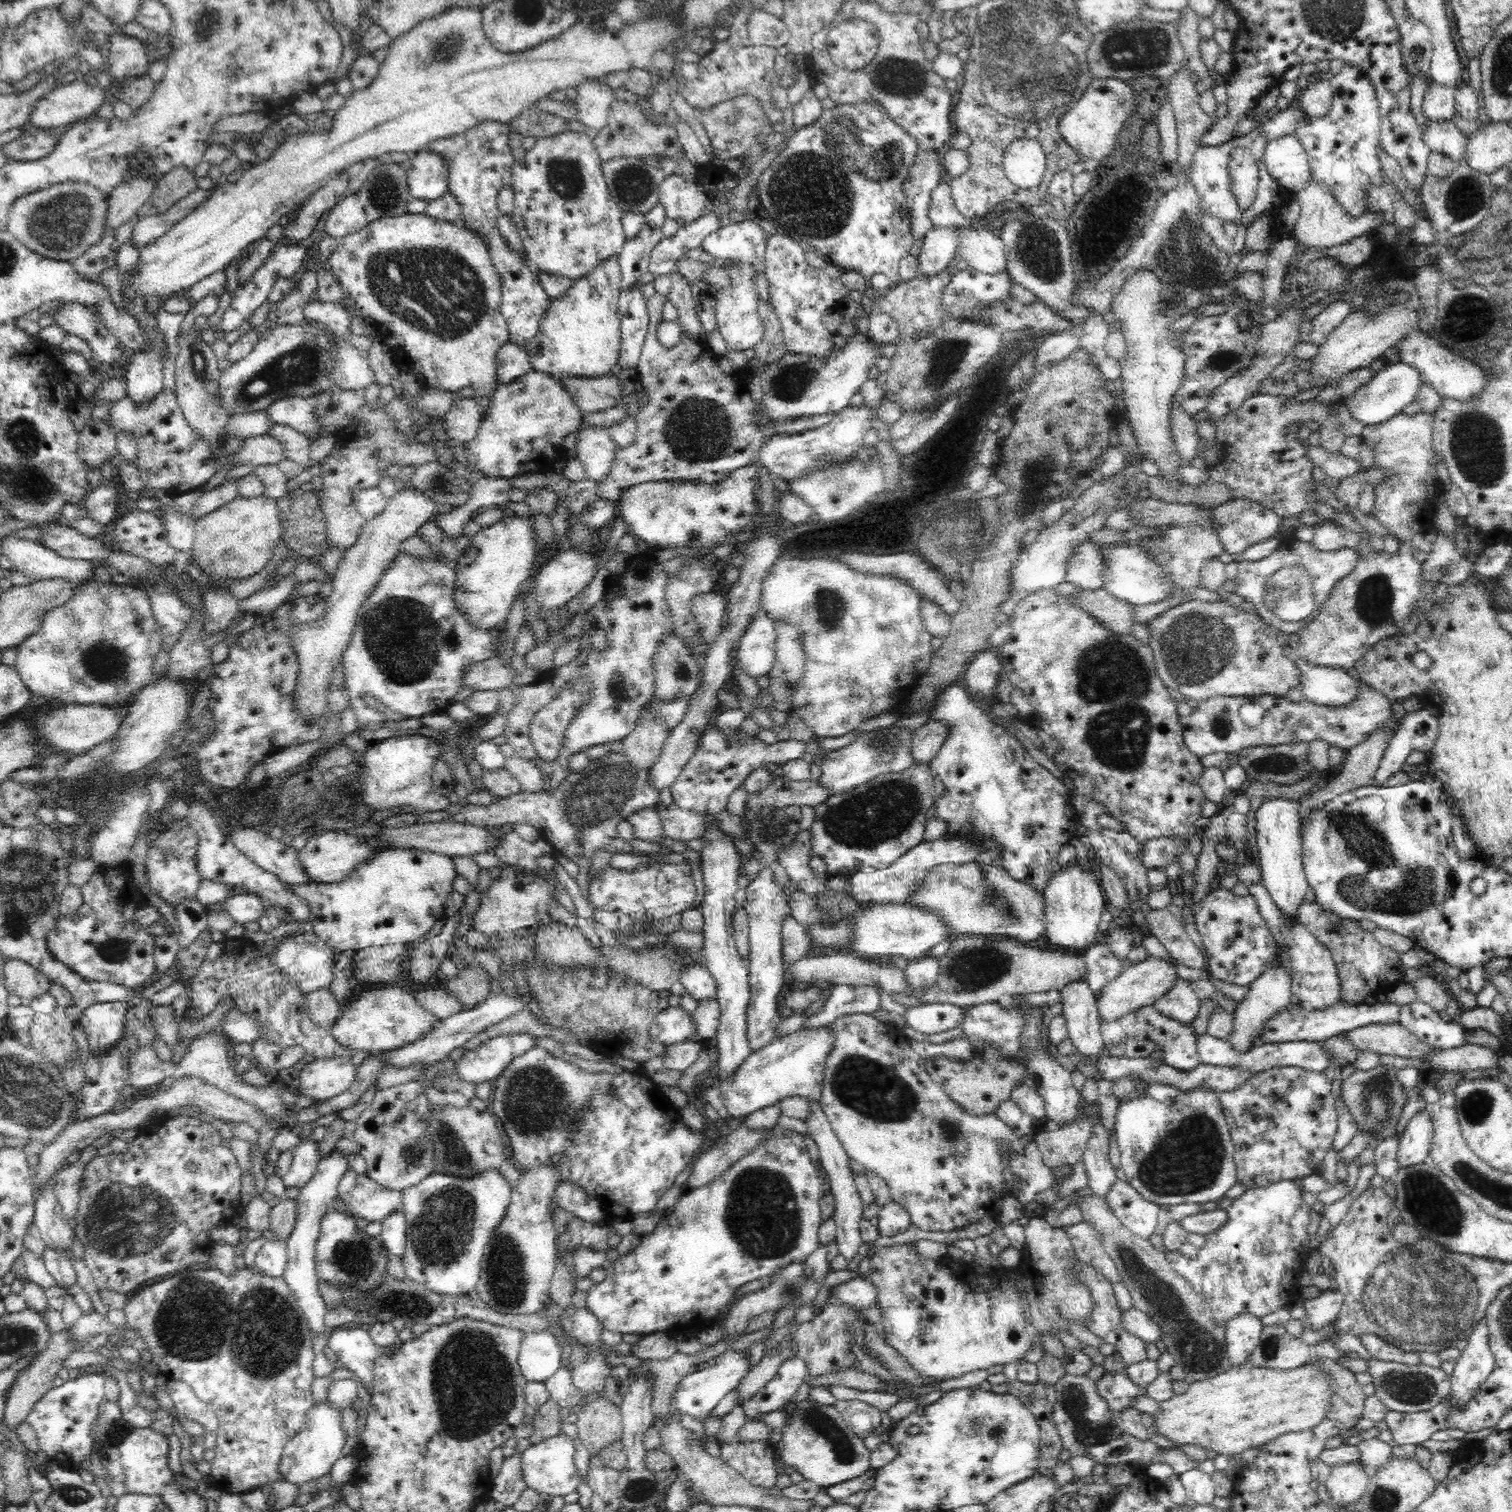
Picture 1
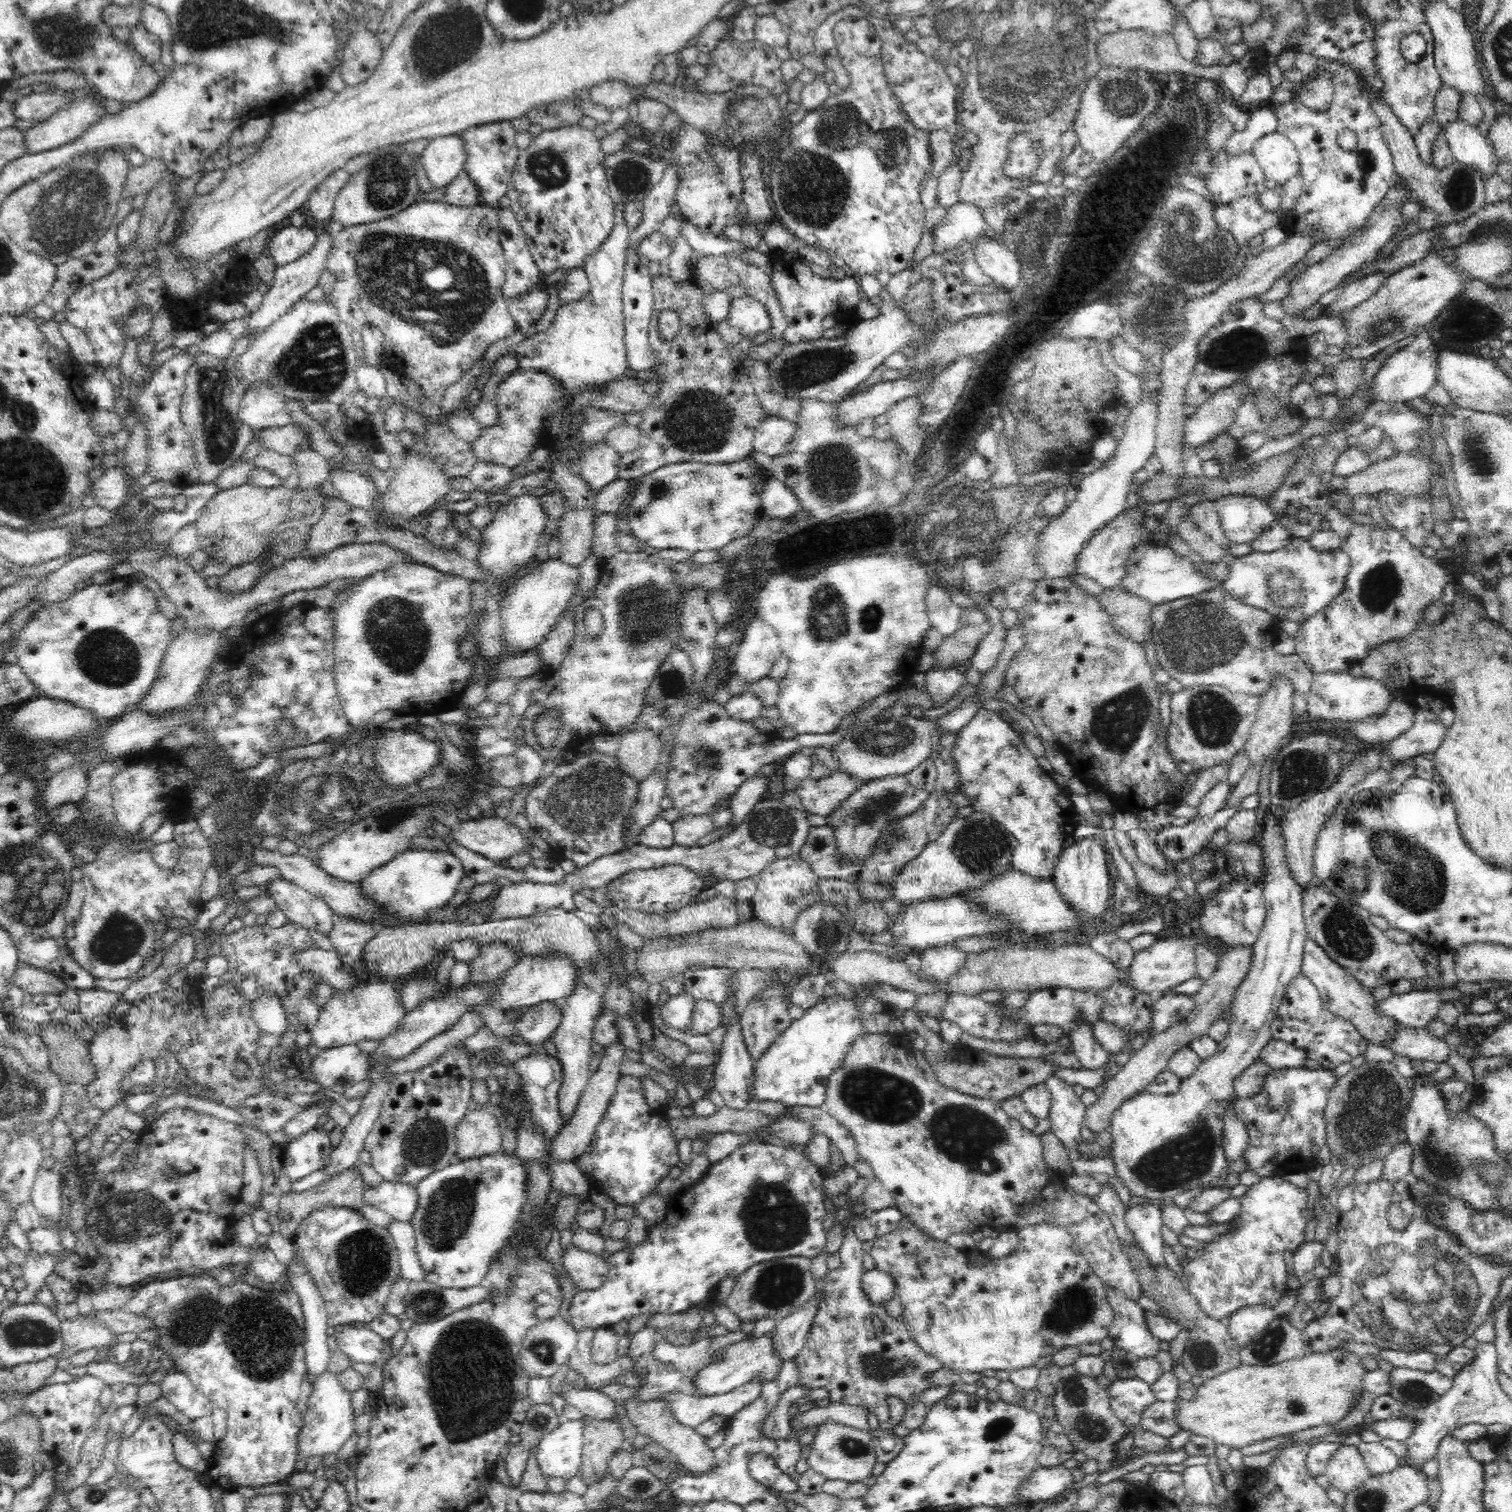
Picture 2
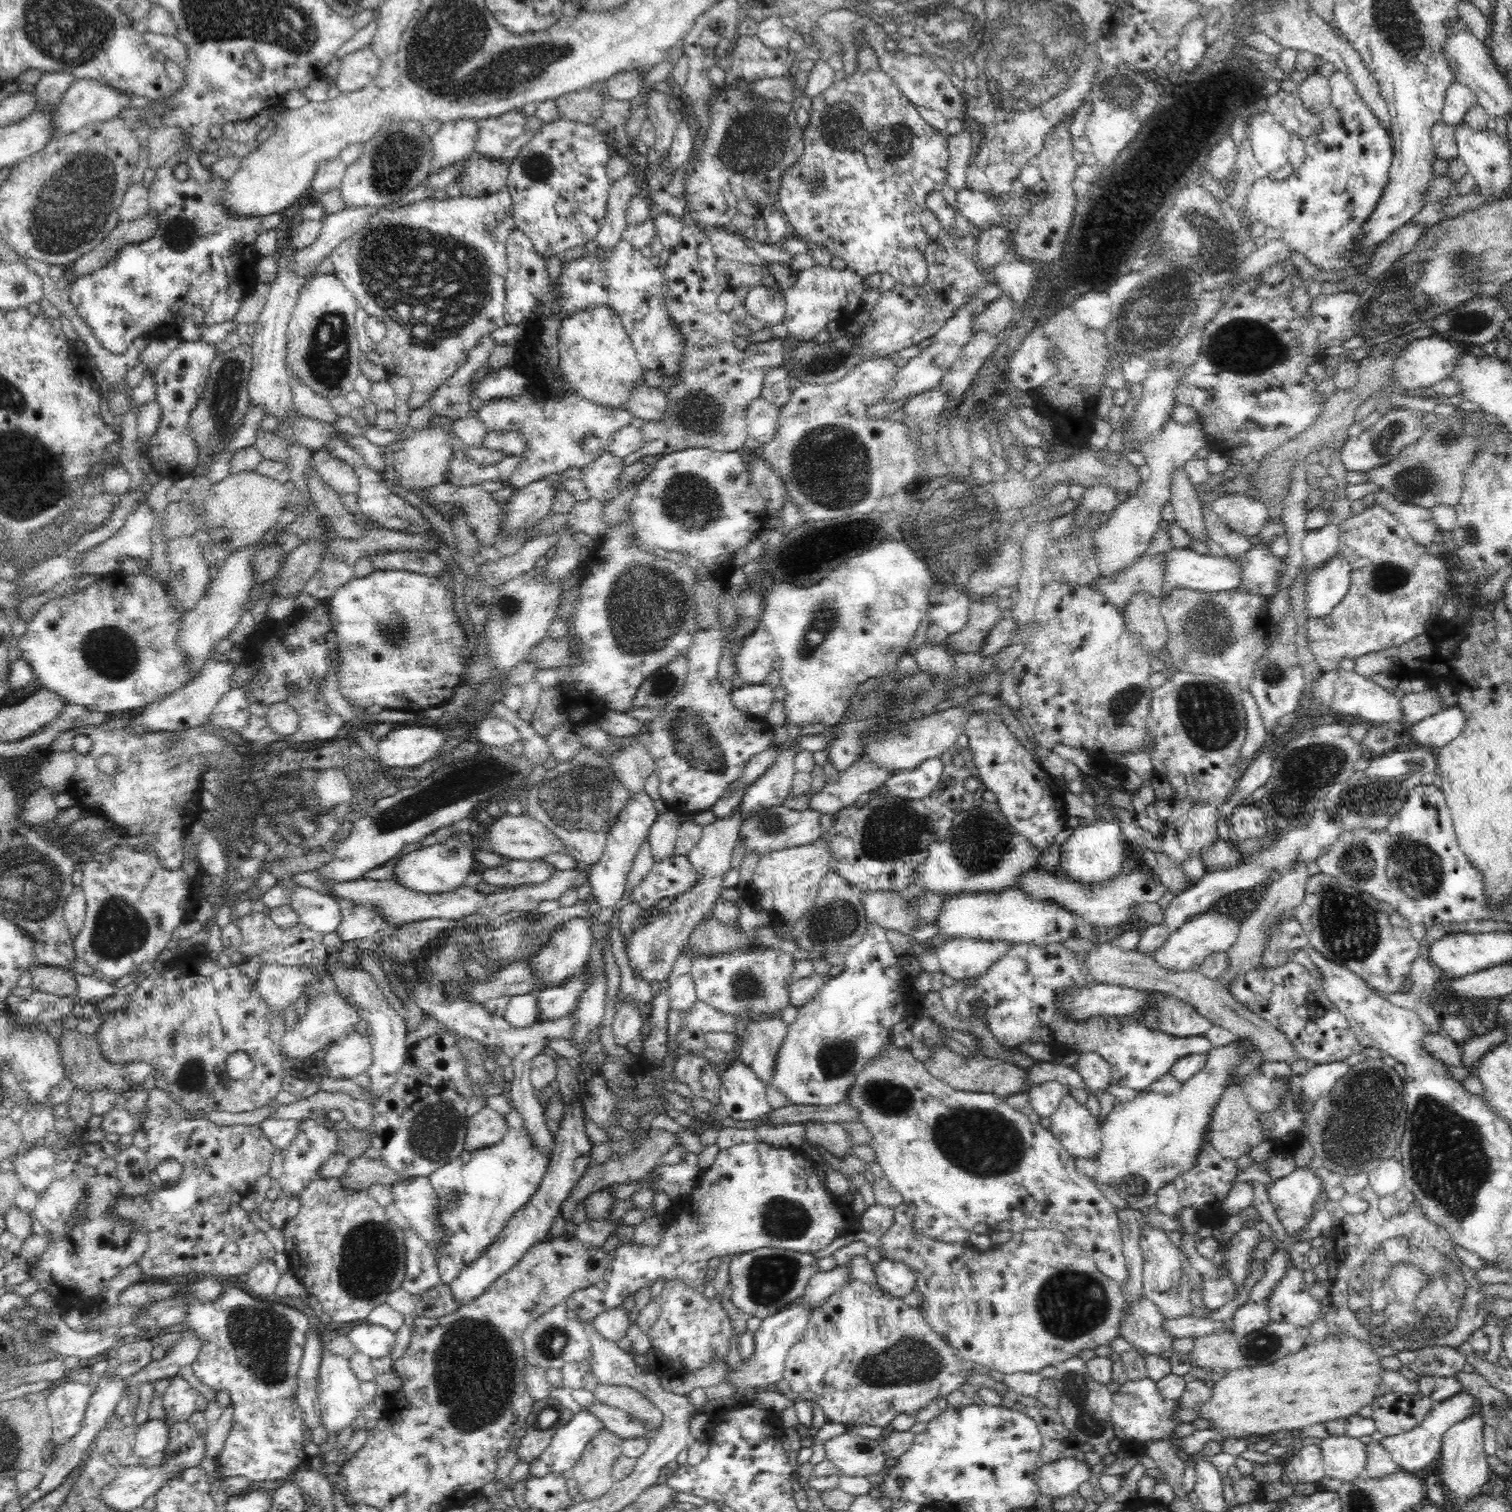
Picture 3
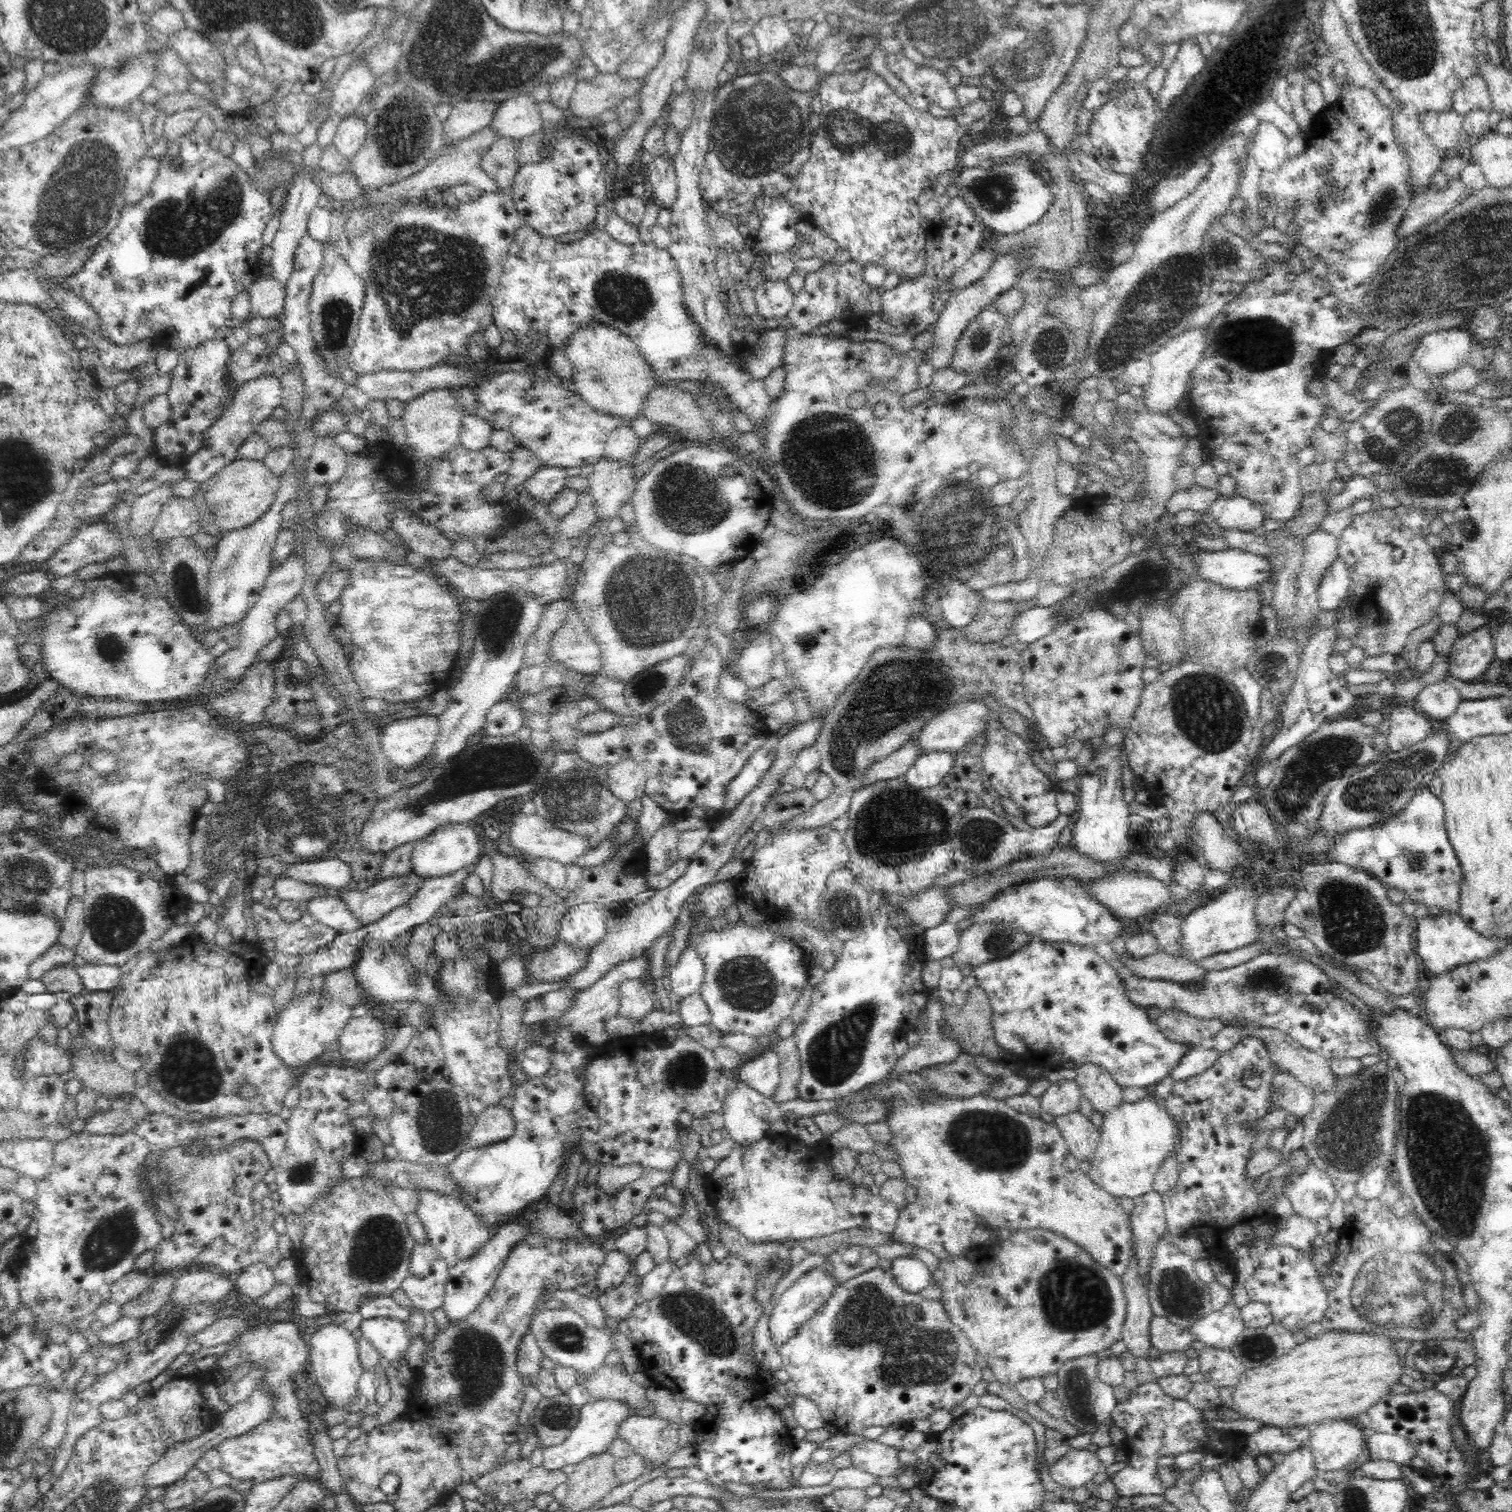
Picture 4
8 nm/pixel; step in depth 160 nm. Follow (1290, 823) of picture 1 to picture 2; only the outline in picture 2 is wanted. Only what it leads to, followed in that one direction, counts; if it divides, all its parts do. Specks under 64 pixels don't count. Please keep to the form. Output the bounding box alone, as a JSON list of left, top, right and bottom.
[1108,809,1307,1201]

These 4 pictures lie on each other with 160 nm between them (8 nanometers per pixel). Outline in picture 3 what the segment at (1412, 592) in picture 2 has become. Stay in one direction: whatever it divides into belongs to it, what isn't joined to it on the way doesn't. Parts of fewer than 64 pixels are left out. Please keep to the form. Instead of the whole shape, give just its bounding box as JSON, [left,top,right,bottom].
[1307,504,1450,673]

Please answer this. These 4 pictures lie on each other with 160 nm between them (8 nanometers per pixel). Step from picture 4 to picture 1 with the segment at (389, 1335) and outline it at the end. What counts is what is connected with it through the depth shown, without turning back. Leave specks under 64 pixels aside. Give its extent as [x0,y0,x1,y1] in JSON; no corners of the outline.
[327,1326,380,1395]

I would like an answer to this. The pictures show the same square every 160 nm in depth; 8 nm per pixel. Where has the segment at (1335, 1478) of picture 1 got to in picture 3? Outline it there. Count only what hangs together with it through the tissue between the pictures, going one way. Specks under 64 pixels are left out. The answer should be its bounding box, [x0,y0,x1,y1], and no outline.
[1319,1436,1367,1482]

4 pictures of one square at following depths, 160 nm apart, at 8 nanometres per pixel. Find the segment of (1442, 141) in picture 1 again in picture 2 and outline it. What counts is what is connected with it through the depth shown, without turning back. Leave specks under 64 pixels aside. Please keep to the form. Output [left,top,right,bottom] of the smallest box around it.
[1441,120,1500,181]

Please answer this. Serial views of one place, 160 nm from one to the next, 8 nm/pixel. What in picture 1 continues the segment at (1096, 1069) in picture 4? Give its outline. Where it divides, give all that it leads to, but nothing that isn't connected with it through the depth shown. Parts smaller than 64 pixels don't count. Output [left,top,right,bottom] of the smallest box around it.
[1061,981,1104,1058]

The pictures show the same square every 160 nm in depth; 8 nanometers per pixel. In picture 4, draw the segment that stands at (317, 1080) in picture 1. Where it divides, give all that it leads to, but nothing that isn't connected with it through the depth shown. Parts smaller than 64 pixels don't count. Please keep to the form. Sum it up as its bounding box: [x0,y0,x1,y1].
[337,1010,388,1067]

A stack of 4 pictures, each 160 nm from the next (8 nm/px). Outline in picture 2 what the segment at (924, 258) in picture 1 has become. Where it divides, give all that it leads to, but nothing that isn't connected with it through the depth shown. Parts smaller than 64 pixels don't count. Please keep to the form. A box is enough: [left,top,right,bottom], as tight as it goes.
[933,200,987,254]

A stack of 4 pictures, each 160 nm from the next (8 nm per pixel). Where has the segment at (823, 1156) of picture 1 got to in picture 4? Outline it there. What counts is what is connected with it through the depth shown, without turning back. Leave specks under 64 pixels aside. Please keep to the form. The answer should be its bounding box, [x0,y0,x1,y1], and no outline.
[779,1267,982,1434]

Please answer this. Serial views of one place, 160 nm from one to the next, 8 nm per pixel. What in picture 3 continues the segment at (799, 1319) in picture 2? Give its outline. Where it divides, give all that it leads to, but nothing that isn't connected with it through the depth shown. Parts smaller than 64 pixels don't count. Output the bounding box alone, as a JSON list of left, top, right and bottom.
[800,1264,848,1311]

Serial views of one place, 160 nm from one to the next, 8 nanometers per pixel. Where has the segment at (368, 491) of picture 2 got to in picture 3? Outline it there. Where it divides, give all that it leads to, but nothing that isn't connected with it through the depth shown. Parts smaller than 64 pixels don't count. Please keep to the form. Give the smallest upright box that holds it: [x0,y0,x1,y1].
[310,447,359,495]

